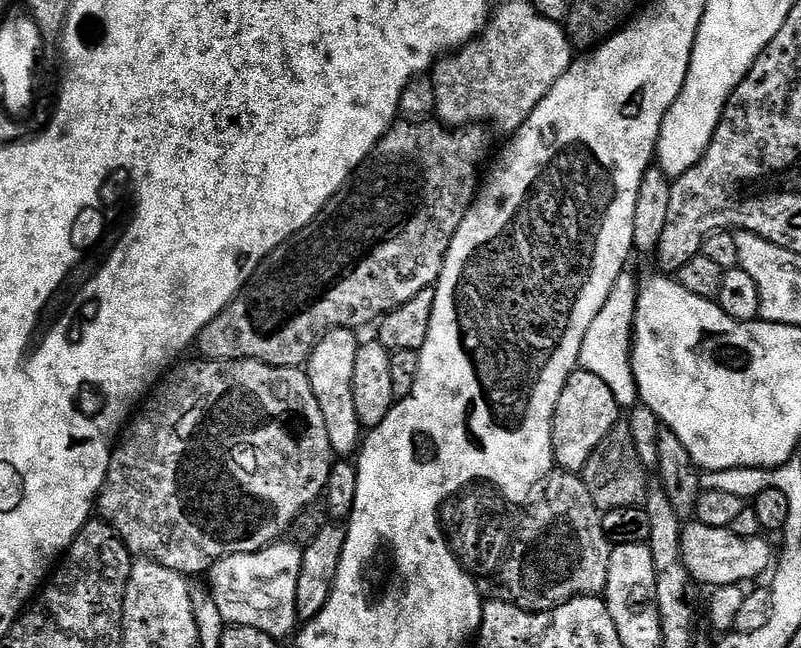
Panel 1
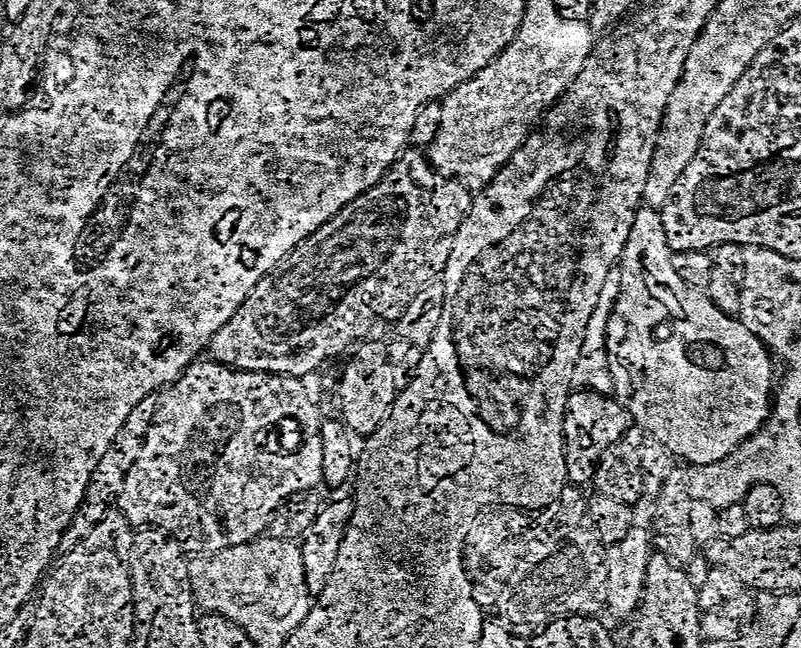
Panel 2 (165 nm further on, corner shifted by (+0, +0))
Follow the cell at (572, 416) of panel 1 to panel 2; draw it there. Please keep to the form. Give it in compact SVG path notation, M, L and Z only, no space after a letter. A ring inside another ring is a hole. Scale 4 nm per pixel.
M573 391L568 398L568 409L564 415L564 457L568 471L568 484L572 486L591 485L596 479L596 467L602 454L606 454L606 450L610 450L610 446L614 446L614 442L621 440L628 433L629 427L630 417L619 400L597 392Z

